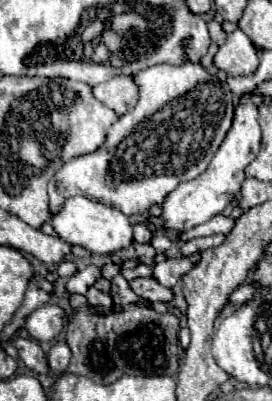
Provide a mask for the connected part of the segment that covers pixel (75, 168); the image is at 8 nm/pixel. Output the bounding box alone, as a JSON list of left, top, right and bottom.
[48,58,234,214]

